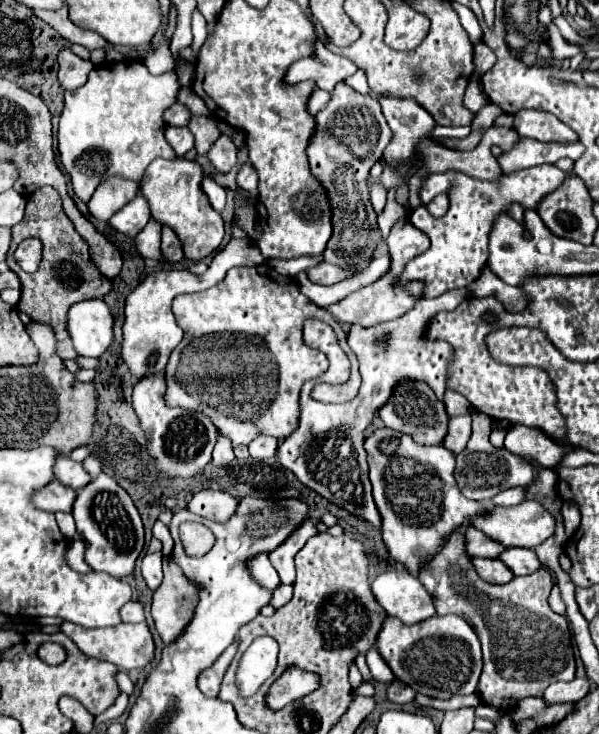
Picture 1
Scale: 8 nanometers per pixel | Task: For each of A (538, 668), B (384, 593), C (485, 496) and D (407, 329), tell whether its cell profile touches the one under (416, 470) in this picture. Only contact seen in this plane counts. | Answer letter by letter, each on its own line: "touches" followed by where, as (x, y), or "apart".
A: touches (439, 551)
B: touches (409, 572)
C: touches (461, 491)
D: touches (371, 483)

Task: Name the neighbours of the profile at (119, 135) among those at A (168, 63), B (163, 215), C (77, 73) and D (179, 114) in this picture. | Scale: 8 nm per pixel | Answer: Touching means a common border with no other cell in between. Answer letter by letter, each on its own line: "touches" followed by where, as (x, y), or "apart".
A: touches (154, 73)
B: touches (153, 162)
C: touches (84, 84)
D: touches (162, 114)

